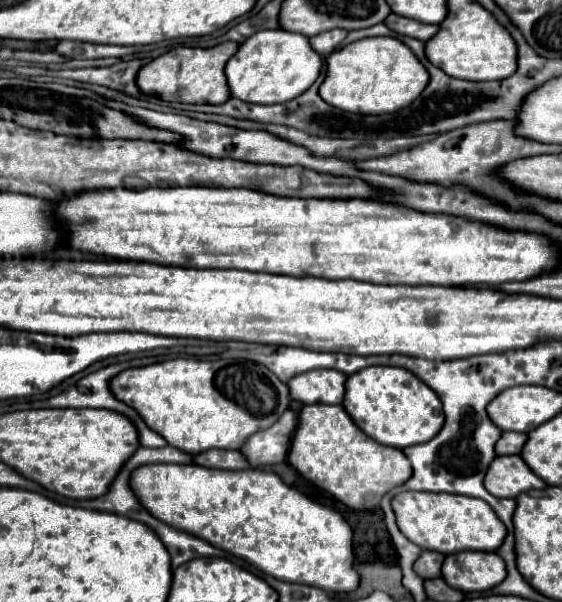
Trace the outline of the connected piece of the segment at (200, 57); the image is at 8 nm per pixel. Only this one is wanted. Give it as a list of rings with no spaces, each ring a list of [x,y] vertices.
[[[222,42],[214,48],[186,48],[178,46],[138,72],[138,86],[146,94],[158,94],[168,102],[186,104],[224,104],[230,98],[230,88],[226,82],[226,62],[236,54],[238,42]]]

